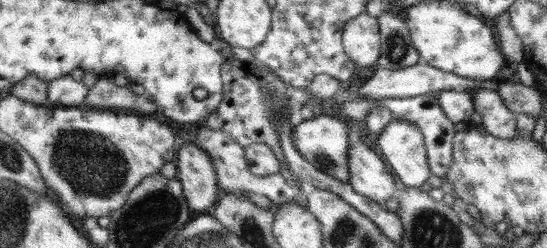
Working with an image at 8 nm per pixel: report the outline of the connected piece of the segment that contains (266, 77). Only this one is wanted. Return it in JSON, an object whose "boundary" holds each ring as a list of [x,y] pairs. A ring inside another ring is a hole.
{"boundary":[[[234,55],[227,57],[222,64],[221,78],[223,100],[211,114],[208,114],[206,125],[210,129],[223,129],[223,132],[226,132],[233,140],[236,140],[241,148],[247,148],[257,142],[267,144],[267,147],[271,148],[271,151],[275,153],[275,157],[277,157],[277,161],[280,163],[280,173],[286,178],[288,185],[295,188],[296,192],[298,192],[299,187],[293,181],[292,172],[283,163],[284,155],[281,150],[280,134],[278,133],[278,128],[270,119],[272,118],[272,110],[266,103],[266,96],[274,95],[276,102],[278,102],[278,108],[292,111],[295,108],[301,109],[303,105],[316,105],[311,99],[309,92],[307,92],[307,87],[293,88],[284,84],[283,80],[277,78],[267,68],[261,67],[257,63],[243,62]]]}

